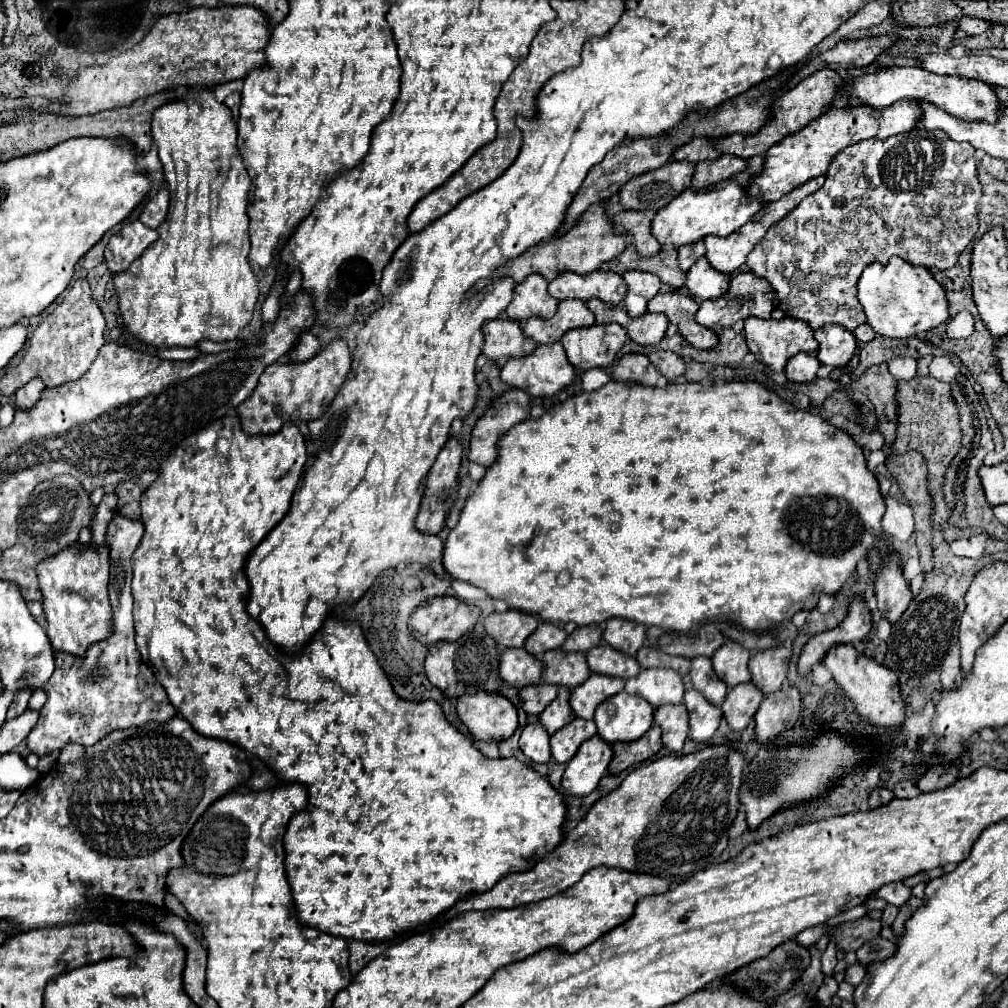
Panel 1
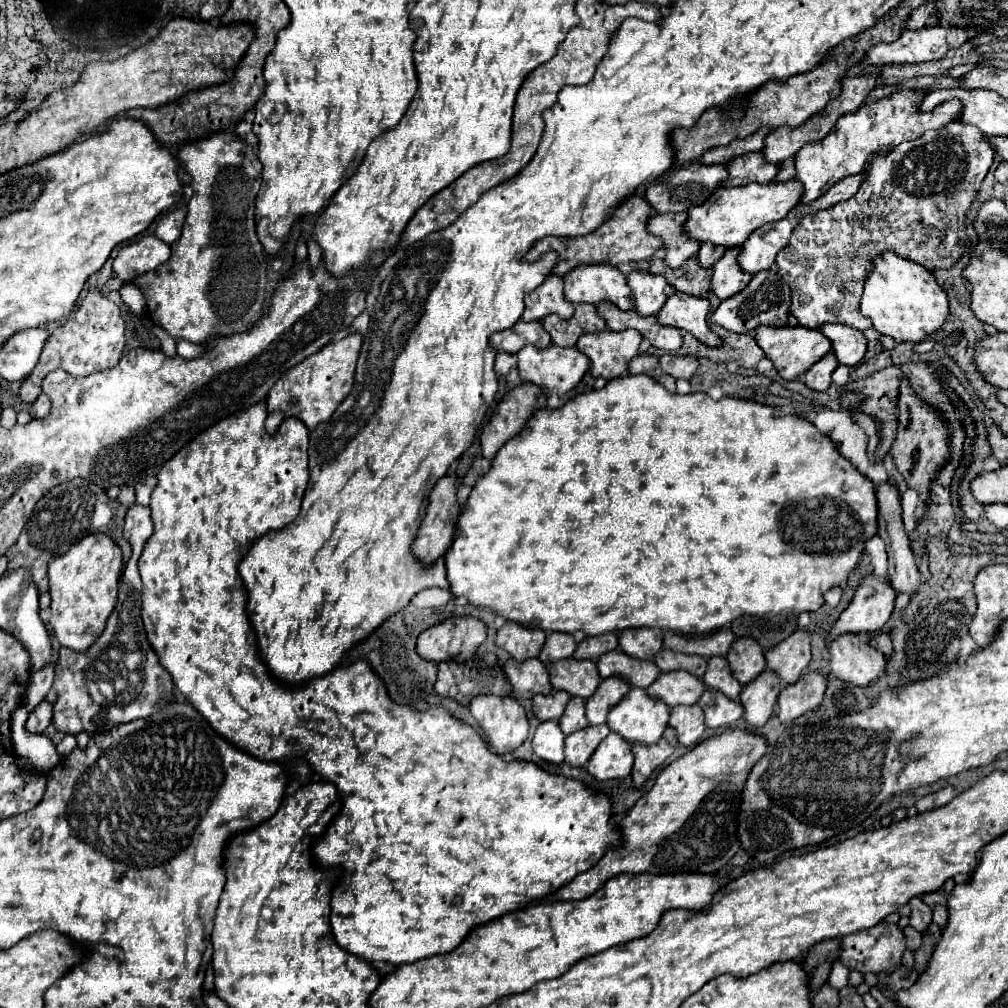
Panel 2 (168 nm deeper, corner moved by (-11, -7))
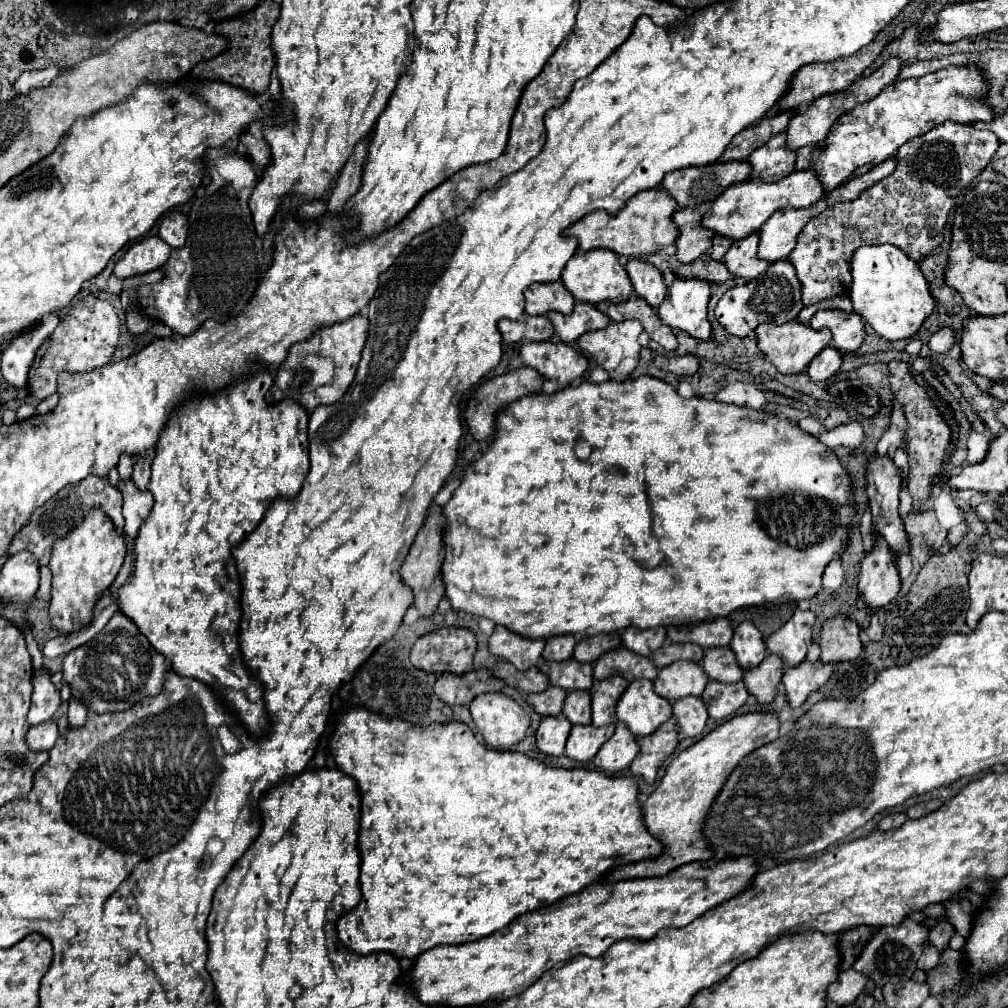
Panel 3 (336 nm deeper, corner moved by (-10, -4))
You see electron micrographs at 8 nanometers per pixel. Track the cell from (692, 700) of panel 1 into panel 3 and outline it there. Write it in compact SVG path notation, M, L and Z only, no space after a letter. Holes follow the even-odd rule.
M709 681L701 699L707 705L709 717L713 717L715 721L723 721L729 719L737 713L739 707L745 705L749 693L743 687L743 683L717 683L717 681Z

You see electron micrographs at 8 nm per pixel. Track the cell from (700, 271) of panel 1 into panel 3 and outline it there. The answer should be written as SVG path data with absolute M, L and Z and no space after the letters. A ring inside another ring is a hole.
M753 233L743 241L733 241L729 251L725 253L723 263L735 275L735 279L741 281L757 279L769 267L767 261L757 259L757 243L759 243L759 235Z

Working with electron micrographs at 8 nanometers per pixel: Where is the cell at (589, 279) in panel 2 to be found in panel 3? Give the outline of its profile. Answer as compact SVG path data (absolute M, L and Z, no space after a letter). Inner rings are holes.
M591 249L585 253L573 255L563 269L561 281L577 301L585 301L585 303L599 303L599 301L623 303L629 299L633 291L625 267L619 265L619 259L615 253L605 251L605 249Z

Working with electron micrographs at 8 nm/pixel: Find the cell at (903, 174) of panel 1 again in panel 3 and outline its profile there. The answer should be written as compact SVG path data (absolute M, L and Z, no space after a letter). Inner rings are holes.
M953 121L941 123L899 147L895 155L897 167L889 177L871 185L861 197L847 203L835 203L811 217L799 233L795 249L787 257L801 281L803 305L847 295L853 281L851 255L863 245L891 243L915 261L935 253L943 243L955 197L987 167L997 147L999 139L993 131Z

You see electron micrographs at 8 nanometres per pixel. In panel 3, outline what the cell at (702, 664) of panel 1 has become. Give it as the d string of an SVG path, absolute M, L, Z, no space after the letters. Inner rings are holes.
M729 647L707 649L703 669L709 679L719 683L739 683L743 679L743 669L735 663L735 655Z

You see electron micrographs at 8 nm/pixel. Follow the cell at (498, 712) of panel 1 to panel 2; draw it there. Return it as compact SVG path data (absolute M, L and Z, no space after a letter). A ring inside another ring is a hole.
M476 696L470 712L496 754L514 752L528 736L526 710L510 696Z

